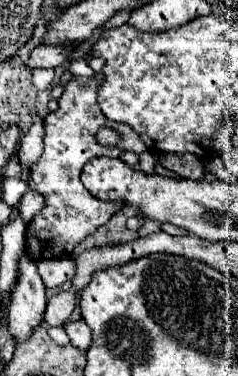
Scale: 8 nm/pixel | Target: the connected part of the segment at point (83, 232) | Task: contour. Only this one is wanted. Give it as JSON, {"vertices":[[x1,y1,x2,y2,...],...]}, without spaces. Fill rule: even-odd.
{"vertices":[[98,72,98,74,94,74,92,78,80,78,80,76,76,76,76,78,72,78,70,82,66,82,64,84,64,92,62,92,62,96,60,96,60,100,58,100,58,110,56,112,50,112,46,118,44,118,44,152,42,152,42,156,36,160,36,162,32,162,30,164,30,176,28,176,28,186,32,188,32,190,36,190,36,192,40,192,42,196,44,196,44,200,46,200,46,206,26,224,26,254,32,258,32,260,46,260,46,258,64,258,64,256,72,256,72,252,74,252,74,248,86,238,86,236,90,236,98,226,102,226,104,222,108,222,118,210,122,210,122,202,120,200,100,200,100,198,94,198,86,188,84,188,84,184,80,182,80,174,82,174,82,166,86,164,86,162,90,162,92,158,96,158,96,156,110,156,110,158,120,158,120,154,122,152,126,152,126,150,130,150,130,152,136,152,136,154,142,154,142,152,146,152,146,146,144,146,144,142,140,140,140,136,128,126,128,124,122,124,122,122,112,122,112,126,110,126,110,120,102,114,102,110,100,110,100,106,98,106,98,88,102,86,102,80,104,80,104,74,102,72],[100,126,110,126,110,128,114,128,114,130,118,130,120,132,120,136,122,136,122,140,120,140,120,144,118,146,114,146,114,148,106,148,106,146,100,146,98,142,96,142,96,132,98,132,98,128]]}

